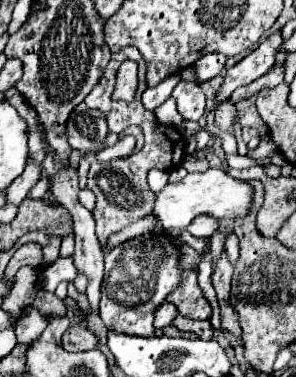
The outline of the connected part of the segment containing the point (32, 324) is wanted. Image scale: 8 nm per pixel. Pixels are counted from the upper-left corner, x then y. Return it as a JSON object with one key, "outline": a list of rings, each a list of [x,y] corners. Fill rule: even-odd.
{"outline":[[[32,309],[32,311],[28,311],[22,319],[20,319],[20,323],[16,325],[16,339],[18,339],[18,343],[24,343],[24,345],[28,345],[28,343],[32,343],[34,339],[38,339],[40,337],[40,333],[46,329],[46,317],[42,317],[36,309]]]}

